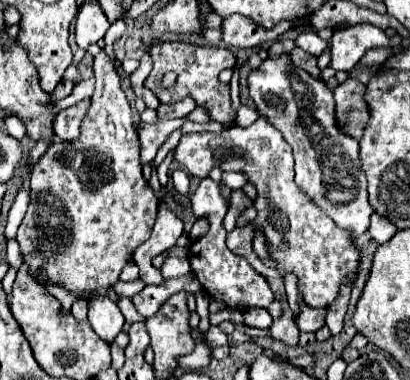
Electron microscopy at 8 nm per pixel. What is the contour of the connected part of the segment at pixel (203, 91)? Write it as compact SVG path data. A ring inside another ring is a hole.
M168 41L150 47L150 57L152 57L152 71L146 77L144 87L154 91L160 103L176 103L182 97L192 97L200 107L208 109L210 119L226 125L232 123L234 111L230 107L230 87L218 79L222 69L236 65L236 59L228 49L208 49L208 47L196 47L186 41ZM168 71L174 71L178 75L178 81L172 89L162 87L162 77Z

